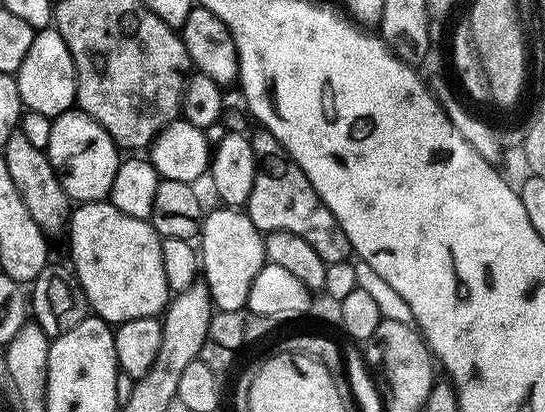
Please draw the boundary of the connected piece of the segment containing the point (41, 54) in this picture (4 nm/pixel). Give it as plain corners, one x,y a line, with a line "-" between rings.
51,26
35,31
32,46
28,46
28,54
24,54
24,62
20,62
16,79
23,109
53,118
75,107
78,95
76,70
72,62
72,54
68,46
64,46
64,38
60,38
57,28

